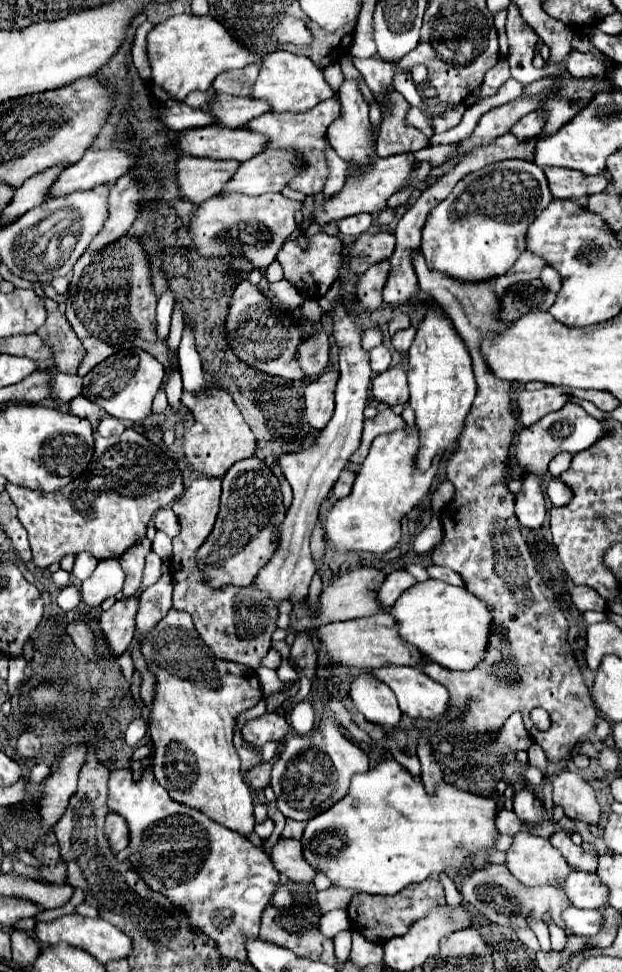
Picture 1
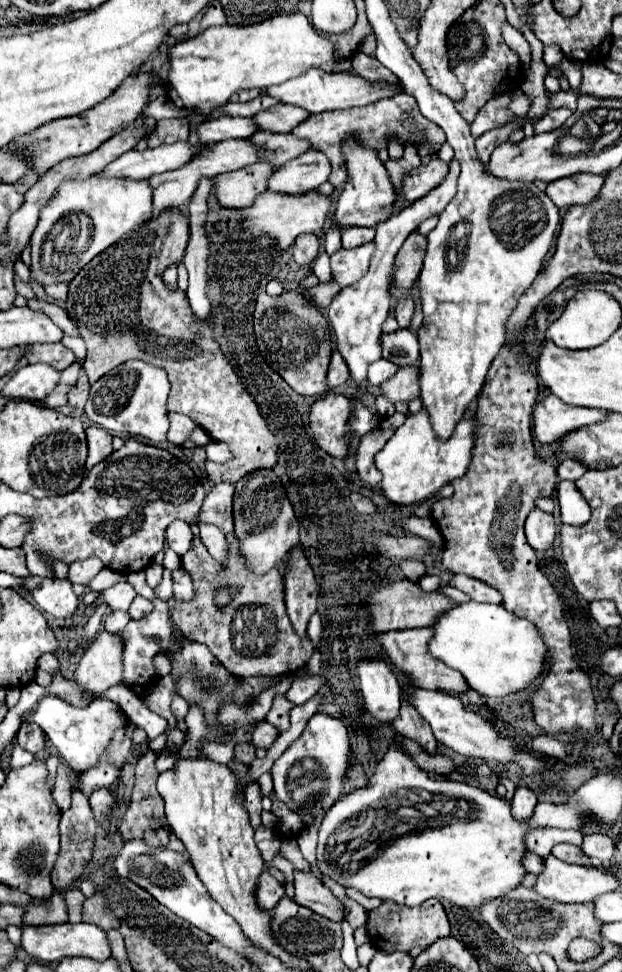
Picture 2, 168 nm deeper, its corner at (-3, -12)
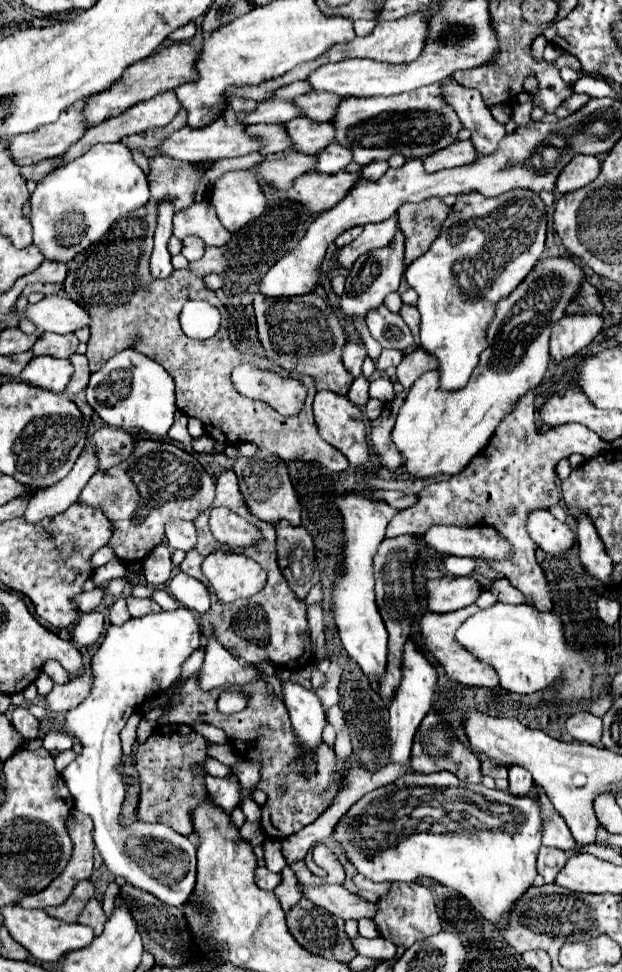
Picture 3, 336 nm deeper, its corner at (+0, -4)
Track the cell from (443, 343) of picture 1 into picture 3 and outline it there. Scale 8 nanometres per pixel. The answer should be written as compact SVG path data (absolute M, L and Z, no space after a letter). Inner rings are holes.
M510 190L500 198L484 198L478 192L458 196L458 202L452 206L452 214L442 226L438 240L430 246L426 254L416 258L404 272L410 288L418 294L418 312L422 316L420 322L420 340L422 348L438 358L442 372L440 388L442 390L458 390L464 388L472 370L478 364L480 352L488 346L484 340L484 330L494 316L496 304L500 298L508 296L532 270L538 262L546 240L546 206L538 194L530 190ZM462 274L472 282L474 290L464 288L460 282Z

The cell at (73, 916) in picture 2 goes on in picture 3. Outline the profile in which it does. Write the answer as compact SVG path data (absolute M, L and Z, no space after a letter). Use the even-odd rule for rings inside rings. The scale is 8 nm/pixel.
M90 900L88 906L84 908L84 912L80 914L80 922L90 926L94 930L96 936L102 934L102 928L104 928L104 922L106 922L106 916L104 916L104 910L102 910L102 902L100 900Z

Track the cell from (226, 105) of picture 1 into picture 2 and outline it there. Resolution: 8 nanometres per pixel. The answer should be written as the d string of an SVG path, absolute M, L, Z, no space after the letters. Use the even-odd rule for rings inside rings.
M277 104L267 110L261 110L253 116L255 124L259 124L259 130L275 132L275 134L287 134L291 132L299 122L303 122L309 116L307 110L291 106L291 104Z

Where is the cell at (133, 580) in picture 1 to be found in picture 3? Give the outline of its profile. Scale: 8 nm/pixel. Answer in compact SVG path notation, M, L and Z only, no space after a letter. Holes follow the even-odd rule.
M128 596L128 610L132 616L146 616L146 614L152 614L152 612L160 612L162 608L150 600L150 598L134 598L134 596Z

